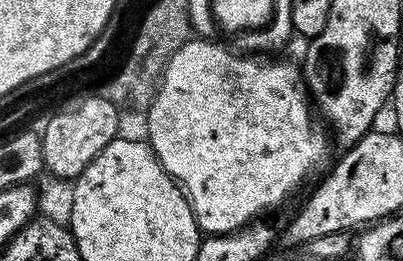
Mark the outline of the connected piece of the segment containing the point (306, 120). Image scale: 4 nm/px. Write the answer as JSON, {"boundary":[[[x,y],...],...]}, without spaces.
{"boundary":[[[189,38],[188,41],[185,42],[185,44],[183,44],[183,46],[181,46],[180,49],[176,51],[176,53],[174,54],[174,58],[170,58],[170,62],[168,63],[168,65],[166,66],[166,70],[164,71],[164,79],[160,82],[160,89],[158,89],[156,92],[154,102],[146,109],[149,122],[149,138],[147,143],[152,145],[154,154],[157,156],[157,158],[160,159],[164,169],[166,169],[166,171],[169,172],[172,176],[173,180],[175,180],[176,183],[184,189],[184,195],[187,196],[188,201],[192,203],[192,212],[196,215],[196,225],[200,227],[201,233],[221,236],[222,234],[226,234],[227,232],[236,232],[237,230],[239,230],[239,228],[247,228],[253,220],[263,217],[265,215],[264,211],[266,211],[267,208],[278,207],[279,204],[282,203],[283,200],[286,199],[287,196],[290,195],[291,192],[294,191],[295,188],[298,187],[299,184],[302,183],[303,180],[306,179],[307,176],[315,170],[315,168],[322,167],[321,169],[323,169],[325,167],[324,159],[326,159],[328,156],[328,144],[330,148],[330,140],[329,137],[326,135],[325,129],[323,127],[320,127],[321,129],[316,128],[315,122],[312,121],[312,116],[314,117],[314,108],[313,105],[310,103],[310,97],[304,87],[304,77],[302,75],[301,69],[297,67],[297,65],[295,68],[295,66],[292,65],[291,62],[288,60],[272,59],[276,58],[265,58],[263,55],[260,54],[241,54],[225,46],[223,43],[217,42],[216,40]]]}

